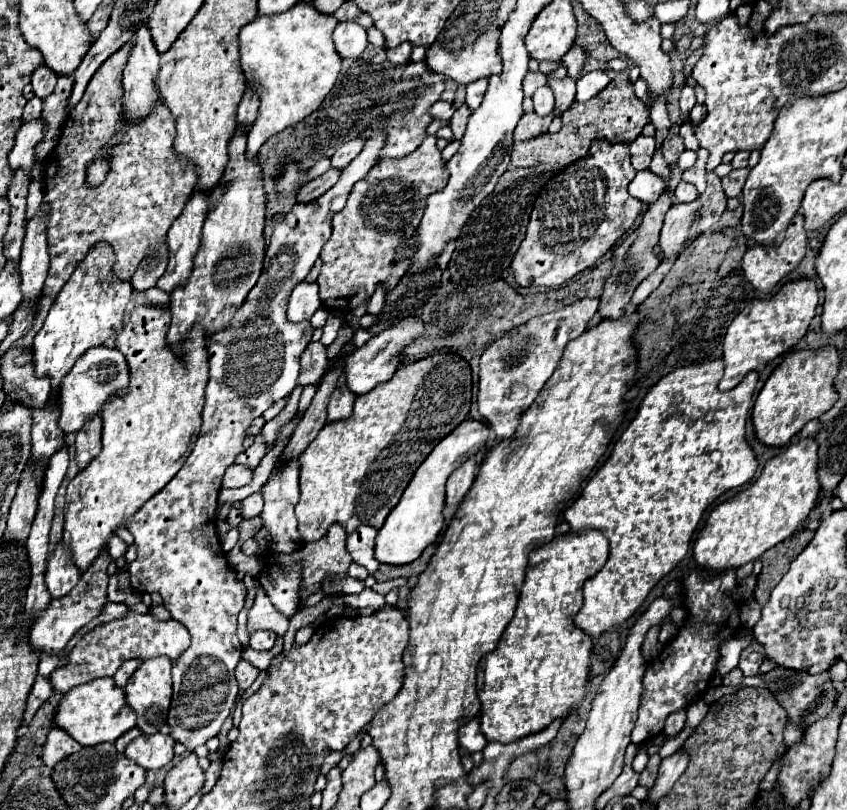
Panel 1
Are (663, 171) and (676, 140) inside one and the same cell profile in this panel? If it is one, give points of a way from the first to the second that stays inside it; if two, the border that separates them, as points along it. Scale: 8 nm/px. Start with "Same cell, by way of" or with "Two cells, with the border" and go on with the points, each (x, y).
Two cells, with the border (660, 147), (664, 161), (671, 166)

